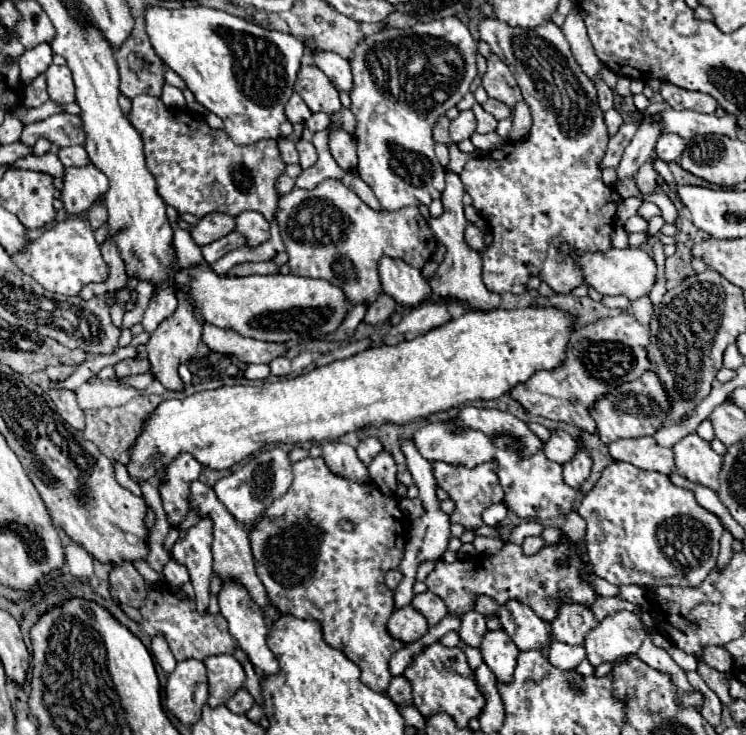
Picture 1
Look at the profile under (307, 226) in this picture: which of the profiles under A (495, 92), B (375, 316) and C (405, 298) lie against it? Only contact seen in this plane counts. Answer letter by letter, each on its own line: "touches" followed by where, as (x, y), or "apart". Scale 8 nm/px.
A: apart
B: touches (375, 298)
C: touches (394, 257)

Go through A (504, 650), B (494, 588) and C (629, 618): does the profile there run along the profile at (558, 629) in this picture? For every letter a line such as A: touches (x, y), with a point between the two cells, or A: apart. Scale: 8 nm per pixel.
A: apart
B: touches (568, 602)
C: touches (588, 632)

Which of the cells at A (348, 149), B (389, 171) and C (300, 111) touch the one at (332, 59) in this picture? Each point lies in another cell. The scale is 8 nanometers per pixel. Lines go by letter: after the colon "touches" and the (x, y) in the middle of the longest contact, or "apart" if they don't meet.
A: apart
B: touches (352, 76)
C: apart

